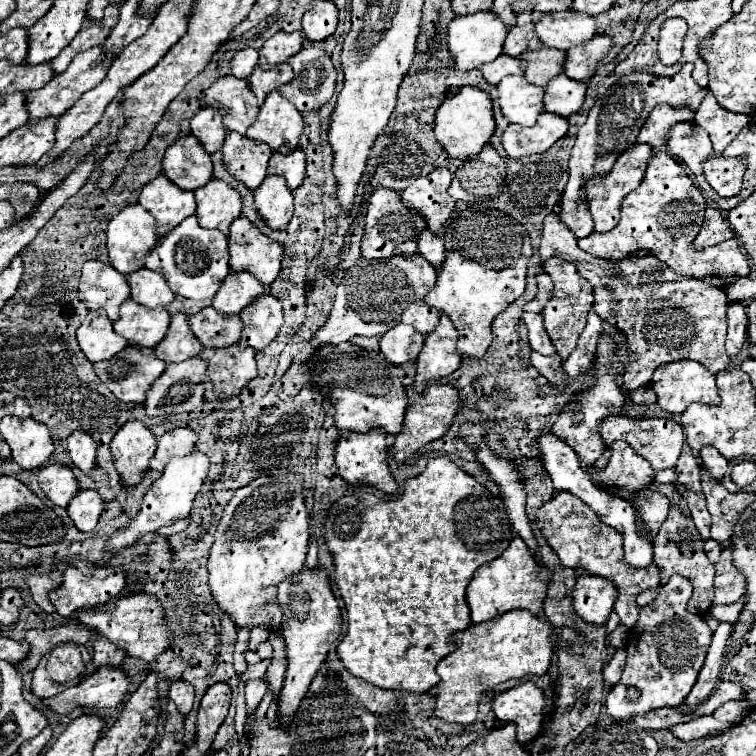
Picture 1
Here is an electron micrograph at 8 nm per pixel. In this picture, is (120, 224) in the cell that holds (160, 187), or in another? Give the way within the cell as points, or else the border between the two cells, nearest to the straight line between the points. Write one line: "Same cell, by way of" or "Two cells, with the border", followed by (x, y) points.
Two cells, with the border (138, 203), (146, 208), (156, 219), (159, 237)

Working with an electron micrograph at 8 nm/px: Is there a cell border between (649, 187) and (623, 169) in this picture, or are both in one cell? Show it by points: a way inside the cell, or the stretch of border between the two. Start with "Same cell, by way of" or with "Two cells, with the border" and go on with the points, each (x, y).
Two cells, with the border (612, 228), (620, 221), (620, 208), (626, 196), (632, 190), (635, 190), (644, 179), (644, 172), (648, 167), (649, 157), (653, 156), (654, 150)

